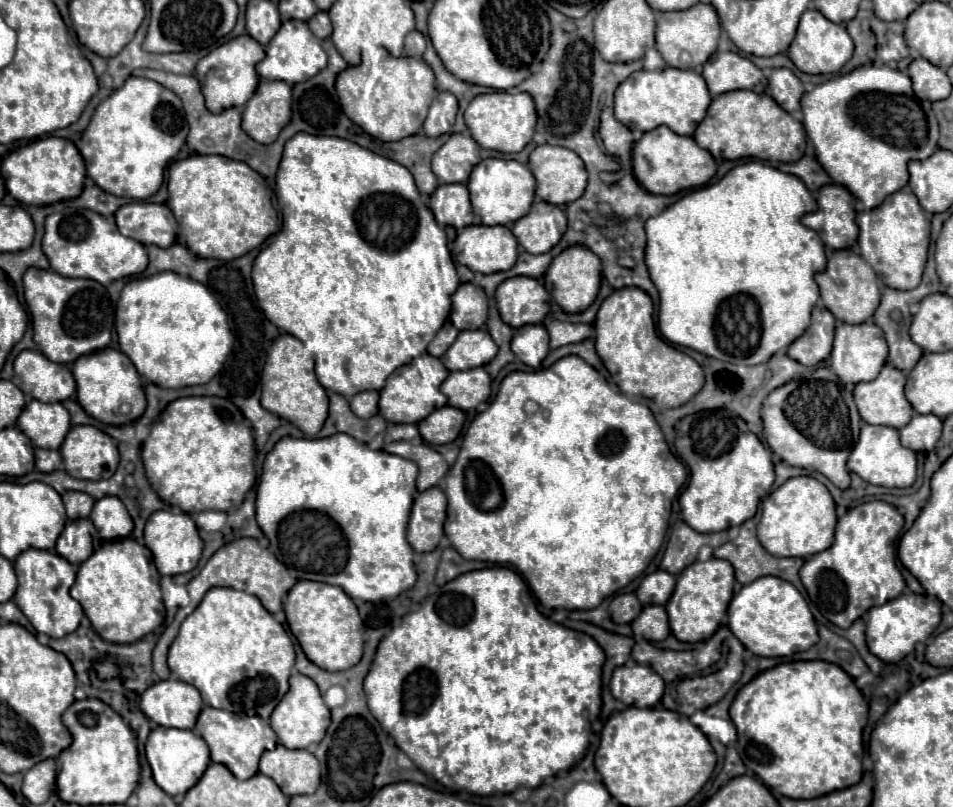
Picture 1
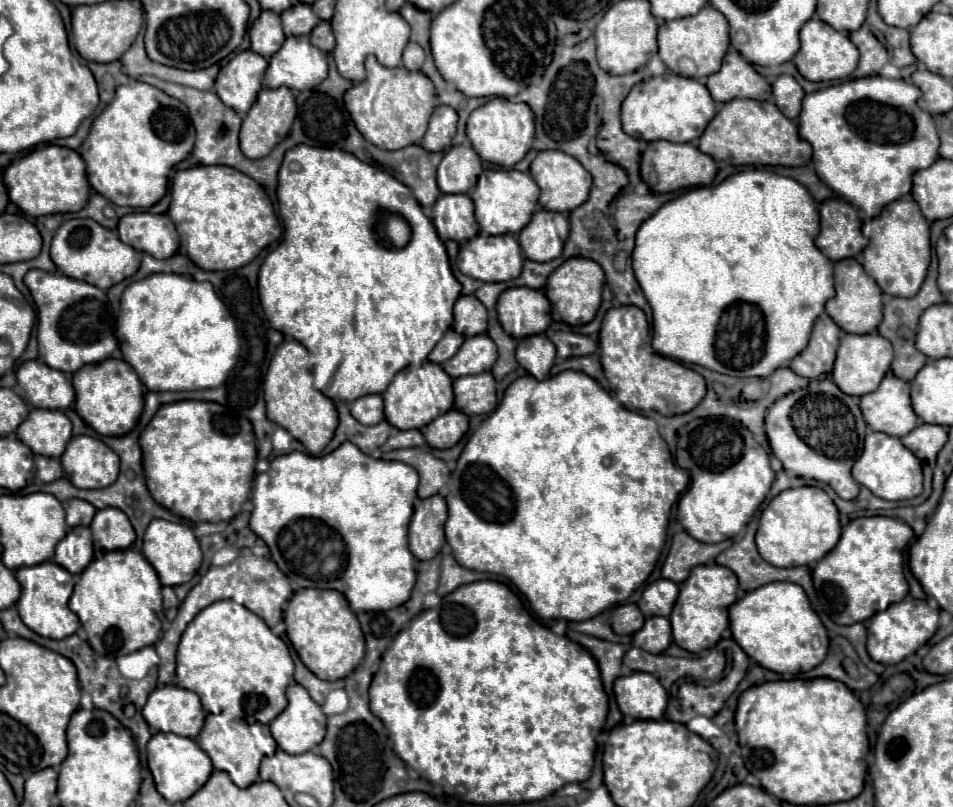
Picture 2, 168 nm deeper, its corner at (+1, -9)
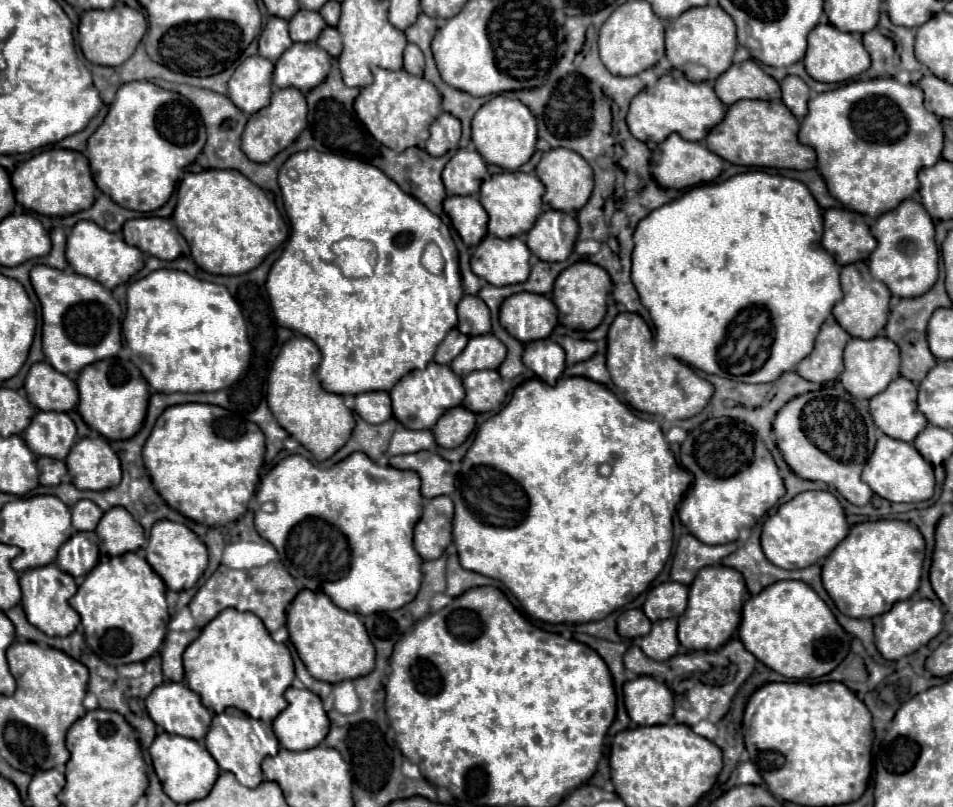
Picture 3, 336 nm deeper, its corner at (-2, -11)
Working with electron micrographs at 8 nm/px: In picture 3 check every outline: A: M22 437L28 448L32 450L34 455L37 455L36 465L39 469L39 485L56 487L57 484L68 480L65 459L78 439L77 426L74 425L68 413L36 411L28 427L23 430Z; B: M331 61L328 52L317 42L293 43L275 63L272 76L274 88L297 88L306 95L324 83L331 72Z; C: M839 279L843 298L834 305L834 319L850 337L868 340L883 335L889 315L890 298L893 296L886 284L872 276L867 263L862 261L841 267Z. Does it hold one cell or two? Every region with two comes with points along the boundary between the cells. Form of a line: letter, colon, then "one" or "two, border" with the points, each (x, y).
A: two, border (37, 457), (45, 455), (64, 461)
B: one
C: one

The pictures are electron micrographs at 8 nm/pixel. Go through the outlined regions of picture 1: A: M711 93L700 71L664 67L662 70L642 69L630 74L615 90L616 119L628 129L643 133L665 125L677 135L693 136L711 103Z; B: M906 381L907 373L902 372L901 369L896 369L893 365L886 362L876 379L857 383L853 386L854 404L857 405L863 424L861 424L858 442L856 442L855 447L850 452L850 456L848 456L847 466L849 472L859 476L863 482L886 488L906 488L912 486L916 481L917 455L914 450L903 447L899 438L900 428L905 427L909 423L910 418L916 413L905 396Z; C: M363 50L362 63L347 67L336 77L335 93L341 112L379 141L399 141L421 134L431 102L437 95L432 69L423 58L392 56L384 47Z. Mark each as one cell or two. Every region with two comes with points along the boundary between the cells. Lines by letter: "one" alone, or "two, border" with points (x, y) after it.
A: one
B: two, border (863, 422), (884, 424), (898, 430)
C: one

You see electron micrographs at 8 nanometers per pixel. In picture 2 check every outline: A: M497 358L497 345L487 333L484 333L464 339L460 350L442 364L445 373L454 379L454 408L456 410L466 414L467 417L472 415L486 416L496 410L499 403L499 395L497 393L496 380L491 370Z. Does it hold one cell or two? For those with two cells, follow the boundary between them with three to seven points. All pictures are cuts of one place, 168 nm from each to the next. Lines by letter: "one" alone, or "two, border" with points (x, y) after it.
A: two, border (490, 371), (460, 375), (454, 379)

